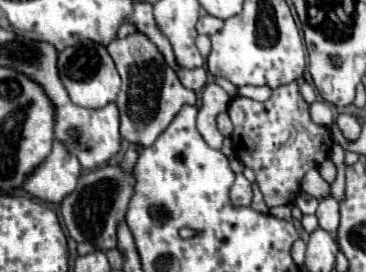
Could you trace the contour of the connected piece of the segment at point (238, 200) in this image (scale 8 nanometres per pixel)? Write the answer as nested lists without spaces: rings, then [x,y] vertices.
[[[239,173],[229,191],[229,203],[231,203],[231,207],[247,207],[247,205],[251,205],[251,199],[253,199],[251,183],[243,177],[243,173]]]

